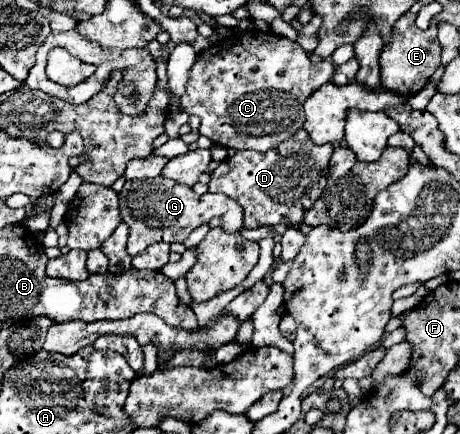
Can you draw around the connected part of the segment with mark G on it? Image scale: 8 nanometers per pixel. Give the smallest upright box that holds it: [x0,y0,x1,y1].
[119,176,243,256]

